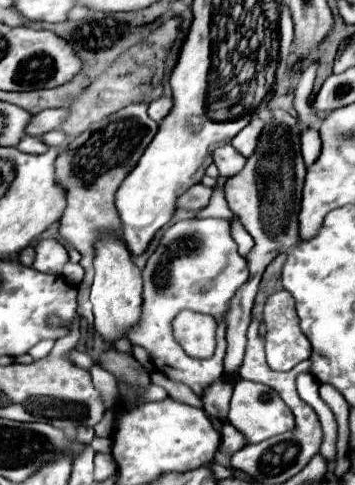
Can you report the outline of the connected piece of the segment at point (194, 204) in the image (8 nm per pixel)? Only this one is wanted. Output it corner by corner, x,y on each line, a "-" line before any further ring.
202,183
192,185
184,195
180,195
180,199
176,201
176,209
186,209
186,211
200,211
208,205
212,195
210,187
204,187

